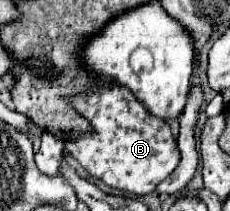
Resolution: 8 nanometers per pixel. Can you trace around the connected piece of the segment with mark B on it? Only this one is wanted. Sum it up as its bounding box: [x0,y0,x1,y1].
[65,82,181,194]

